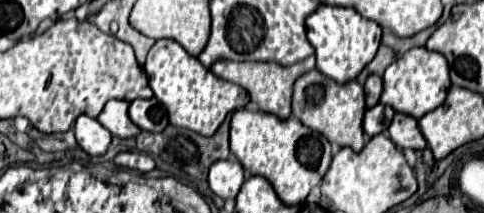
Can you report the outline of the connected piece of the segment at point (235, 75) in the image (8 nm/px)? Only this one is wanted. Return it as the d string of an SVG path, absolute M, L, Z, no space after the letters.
M315 56L305 58L303 62L297 62L293 66L281 66L277 62L233 62L233 60L219 60L211 66L211 72L223 80L229 80L233 84L239 84L249 92L251 102L261 110L275 114L277 118L289 118L291 116L291 90L293 82L315 68Z

